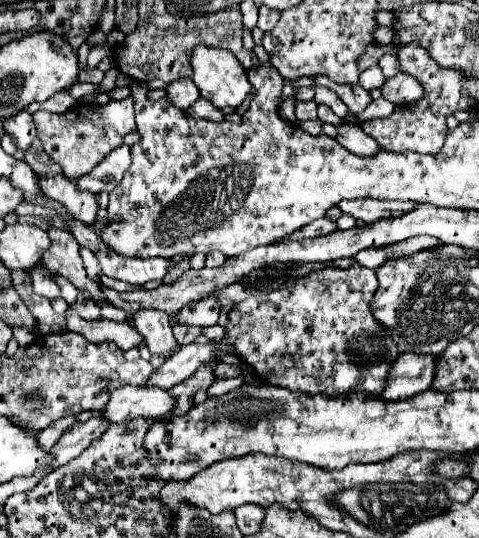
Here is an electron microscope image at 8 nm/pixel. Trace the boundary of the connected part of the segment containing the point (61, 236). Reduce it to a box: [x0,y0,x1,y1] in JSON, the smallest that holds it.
[43,228,127,320]

